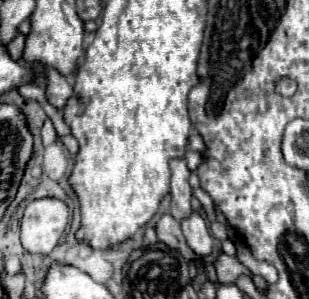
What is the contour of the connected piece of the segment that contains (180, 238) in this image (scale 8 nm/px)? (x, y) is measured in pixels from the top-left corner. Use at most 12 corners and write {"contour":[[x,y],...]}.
{"contour":[[170,214],[158,220],[156,234],[186,260],[198,258]]}

